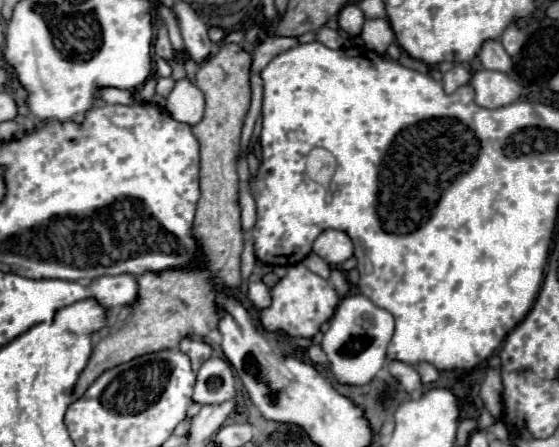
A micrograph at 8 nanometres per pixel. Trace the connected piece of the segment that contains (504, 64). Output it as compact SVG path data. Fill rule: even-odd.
M487 41L479 53L479 59L483 63L485 69L493 69L493 71L501 71L505 75L511 75L513 65L511 65L511 57L505 53L505 49L501 47L499 41Z

